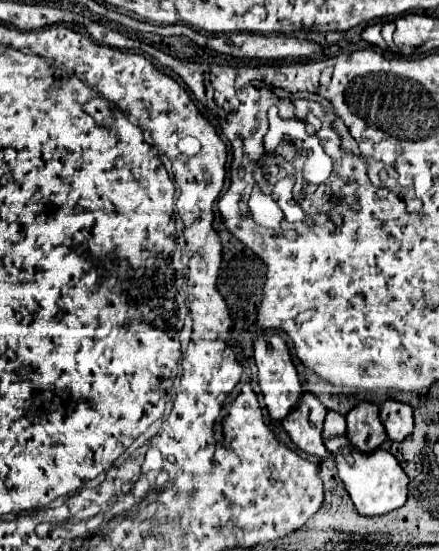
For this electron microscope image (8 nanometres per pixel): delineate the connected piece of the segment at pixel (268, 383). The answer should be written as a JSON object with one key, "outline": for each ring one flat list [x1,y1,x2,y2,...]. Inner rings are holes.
{"outline":[[275,333,259,335,259,339,255,341,255,363,259,369,259,385,261,385,261,393,263,393,267,411,273,421,283,421,285,415,299,403,299,399,303,395,303,387,301,387,297,371,291,363,291,355,289,355,285,341]]}

